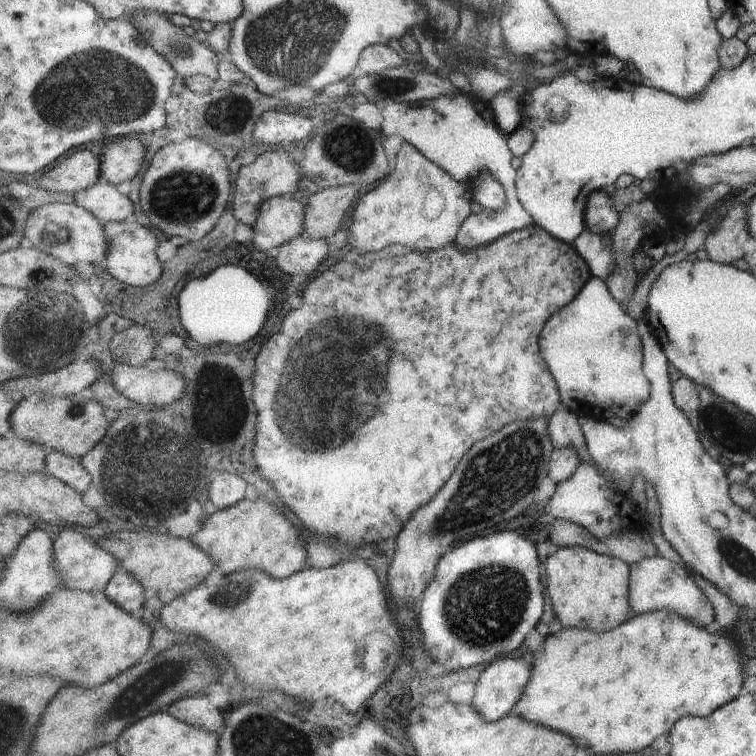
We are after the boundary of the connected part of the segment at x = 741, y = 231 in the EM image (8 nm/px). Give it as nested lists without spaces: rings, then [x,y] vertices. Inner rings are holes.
[[[741,203],[727,210],[717,224],[717,230],[712,230],[705,238],[703,249],[708,259],[719,264],[730,265],[731,262],[744,256],[741,248],[749,238],[747,214],[745,214],[747,205]]]

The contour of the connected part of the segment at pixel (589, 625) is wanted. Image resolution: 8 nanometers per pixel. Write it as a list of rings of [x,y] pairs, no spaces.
[[[565,546],[557,547],[549,553],[545,564],[545,589],[549,592],[549,599],[551,599],[551,607],[555,616],[558,618],[563,629],[569,627],[577,627],[578,629],[587,629],[592,630],[593,632],[607,632],[613,630],[616,626],[619,626],[622,622],[625,622],[629,616],[631,616],[631,611],[629,609],[629,566],[626,563],[623,563],[621,560],[618,560],[614,557],[608,557],[607,555],[601,555],[587,548],[582,548],[581,546]]]

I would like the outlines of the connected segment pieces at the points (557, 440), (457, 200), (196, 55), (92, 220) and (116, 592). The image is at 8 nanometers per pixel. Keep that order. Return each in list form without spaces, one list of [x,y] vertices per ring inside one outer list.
[[[561,406],[548,419],[548,434],[554,448],[573,448],[582,456],[582,460],[589,462],[586,445],[577,423],[578,415]]]
[[[406,142],[398,154],[393,172],[378,187],[355,202],[355,210],[346,227],[348,240],[353,246],[349,256],[357,255],[357,252],[359,254],[379,252],[391,244],[403,244],[409,246],[409,250],[425,250],[425,252],[431,248],[443,248],[451,244],[467,218],[473,214],[471,187],[472,185],[468,183],[457,182],[447,170],[437,166],[437,162],[431,162],[417,147]]]
[[[162,12],[133,14],[132,17],[129,16],[129,19],[136,24],[137,30],[141,32],[141,38],[145,38],[148,44],[151,44],[163,58],[172,64],[179,78],[184,80],[186,77],[203,75],[221,84],[219,73],[221,56],[209,44],[206,42],[201,43],[194,37],[187,36],[181,26],[175,26],[169,20],[169,16]]]
[[[51,203],[29,213],[25,231],[25,242],[37,250],[47,253],[69,265],[79,262],[101,262],[108,254],[108,235],[103,222],[92,212],[76,203]]]
[[[120,569],[112,576],[104,593],[125,611],[133,614],[145,606],[144,587],[127,571]]]

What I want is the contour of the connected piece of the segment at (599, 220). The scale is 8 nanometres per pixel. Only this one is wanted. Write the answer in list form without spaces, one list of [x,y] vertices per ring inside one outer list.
[[[595,190],[586,198],[583,223],[591,234],[613,234],[619,222],[618,212],[603,190]]]

